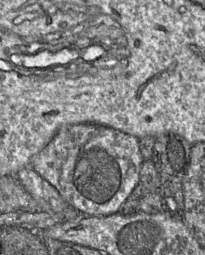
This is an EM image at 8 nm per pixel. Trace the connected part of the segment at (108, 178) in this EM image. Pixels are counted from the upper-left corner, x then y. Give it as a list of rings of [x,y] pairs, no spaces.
[[[81,123],[60,128],[29,167],[55,187],[69,207],[84,215],[108,216],[119,211],[140,182],[143,161],[137,137],[115,128]]]

